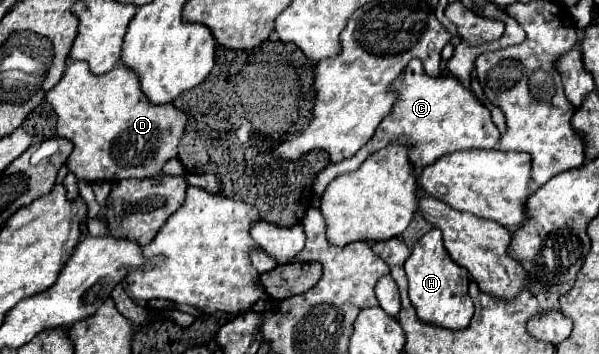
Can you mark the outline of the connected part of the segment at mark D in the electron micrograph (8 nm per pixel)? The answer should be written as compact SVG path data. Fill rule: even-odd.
M70 63L60 83L46 93L46 101L56 111L56 135L72 141L74 145L66 167L76 175L76 179L82 179L86 183L116 183L130 177L154 177L162 171L162 165L168 159L178 155L178 143L186 125L186 113L174 109L174 105L152 105L142 93L136 73L122 63L118 63L106 75L90 75L86 63Z

